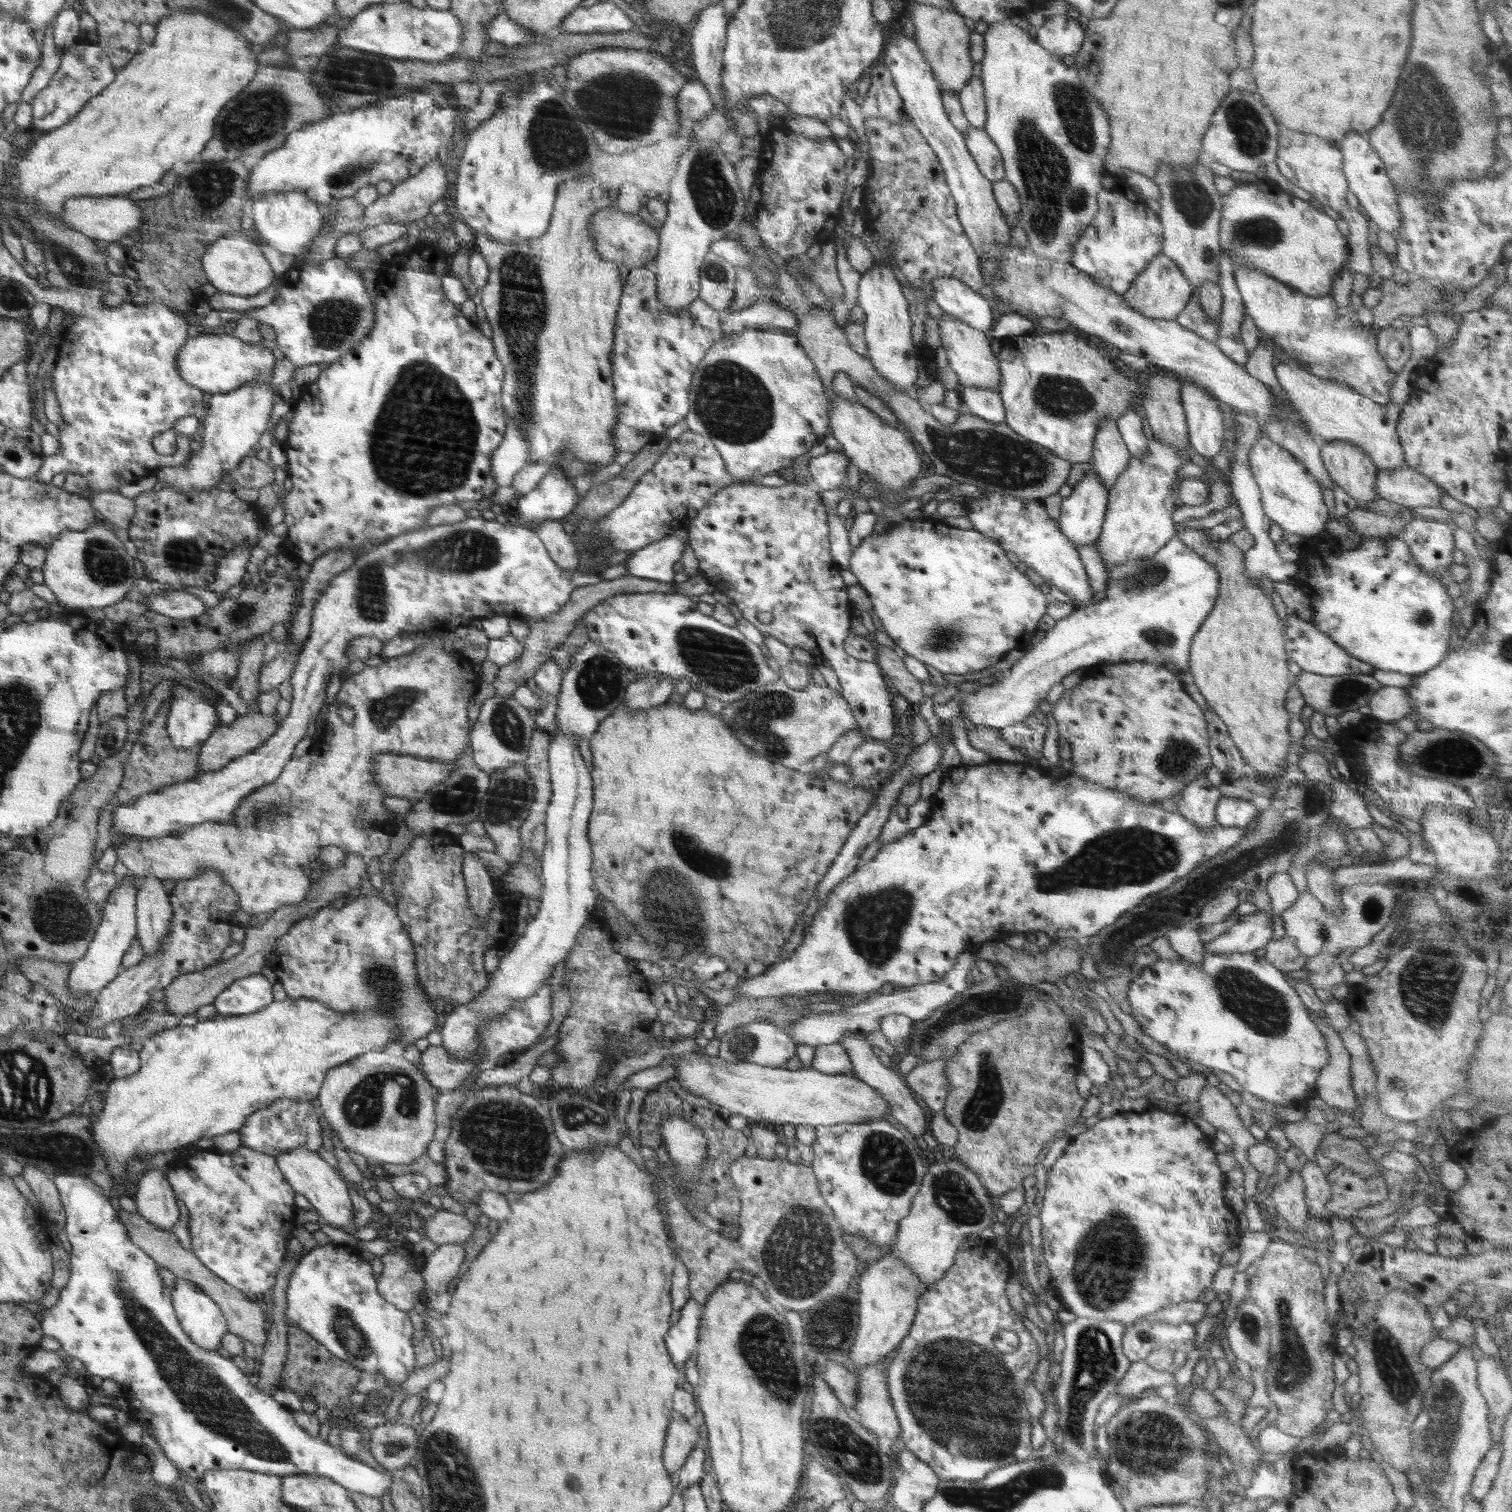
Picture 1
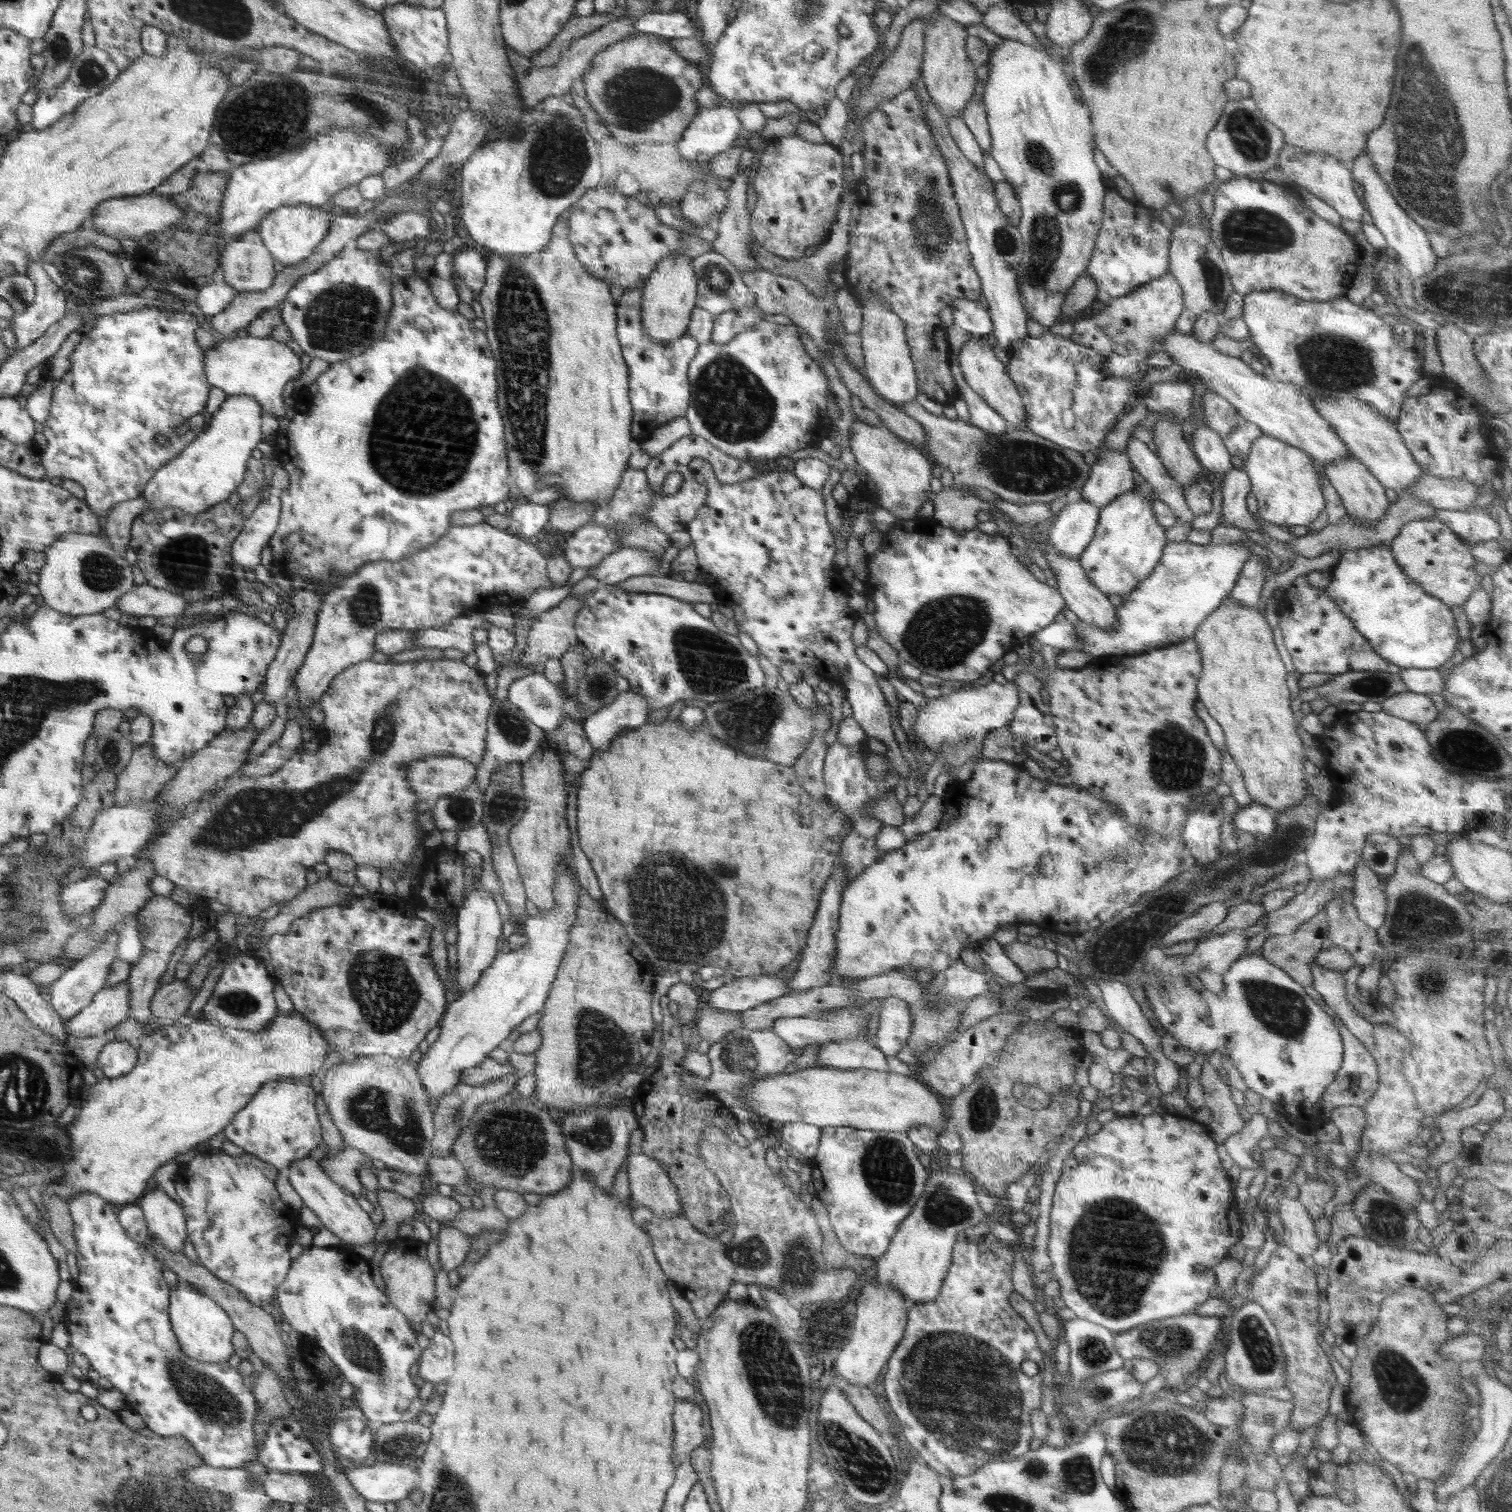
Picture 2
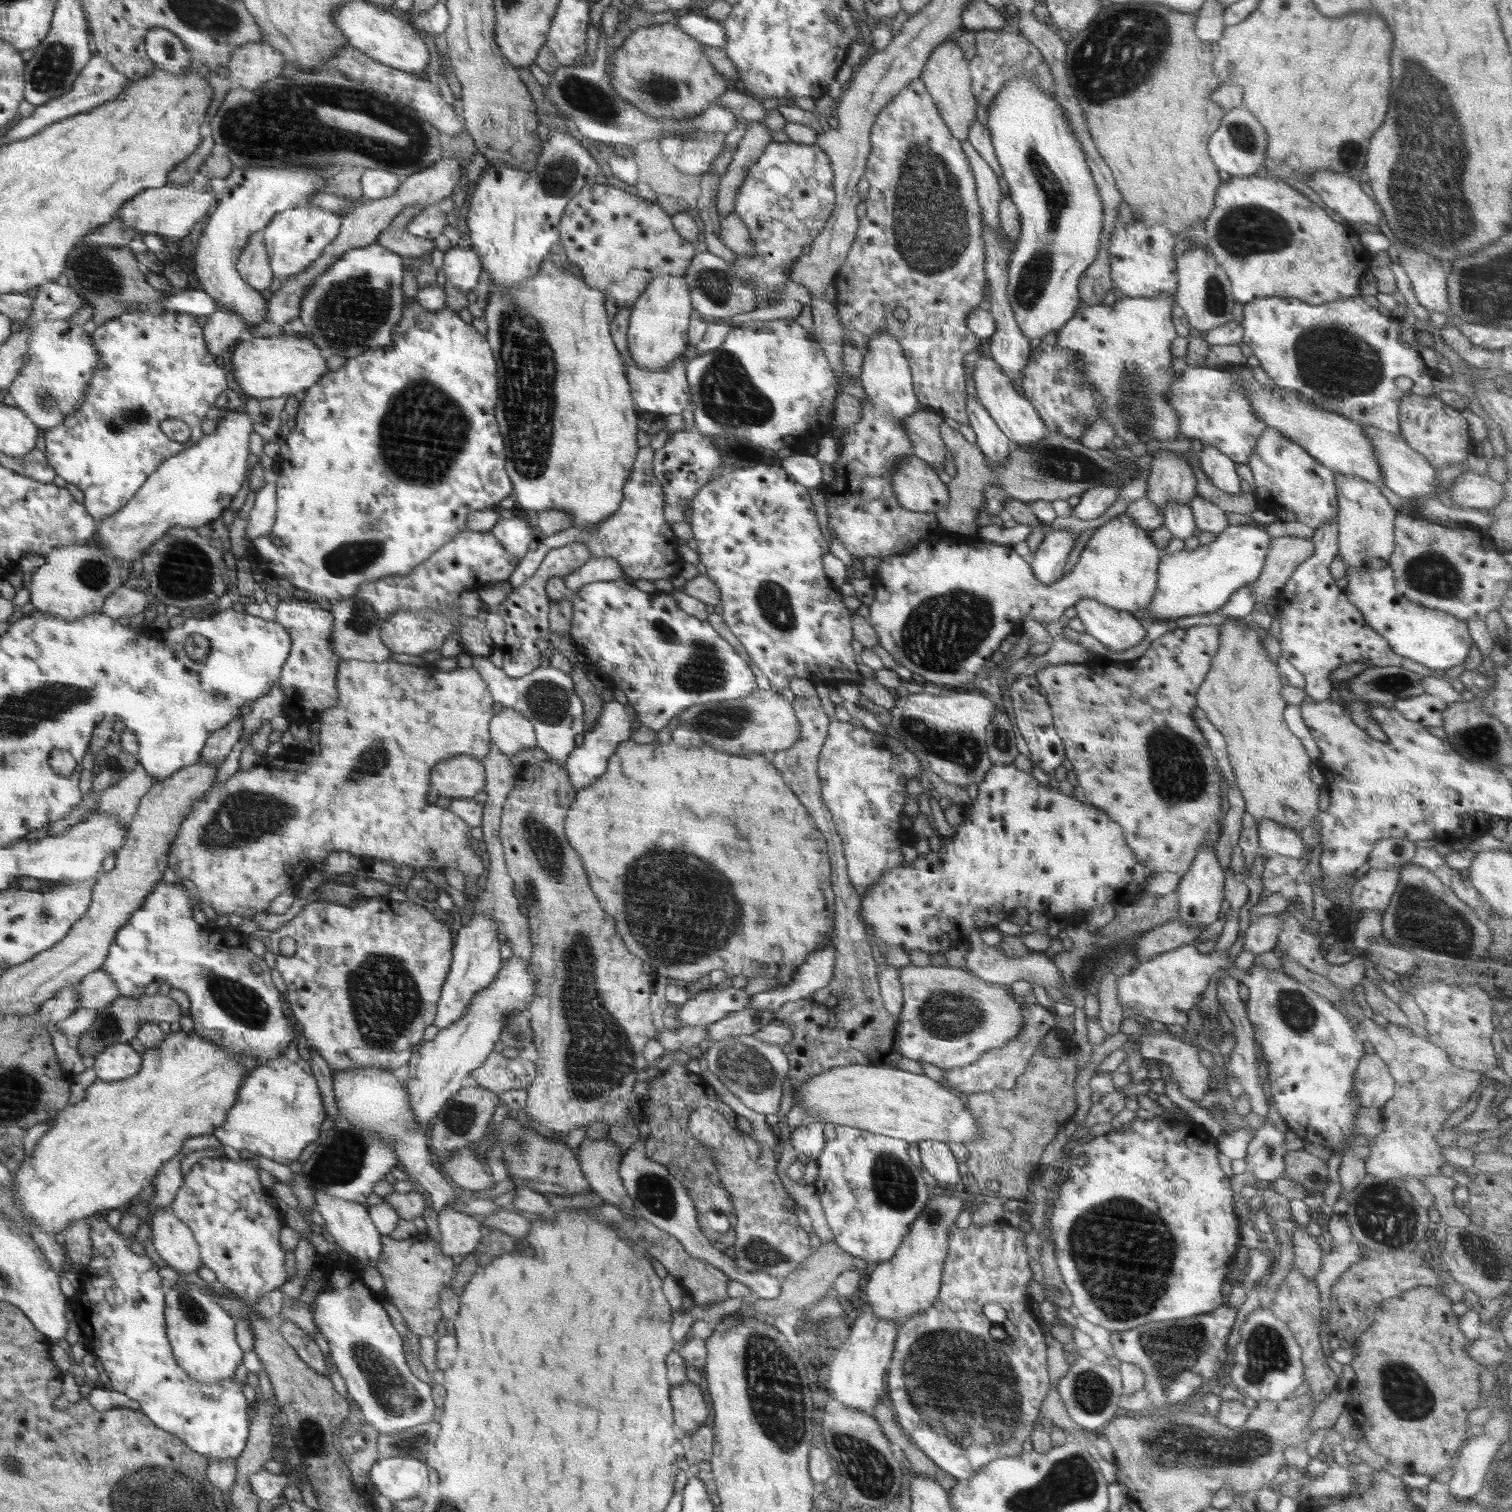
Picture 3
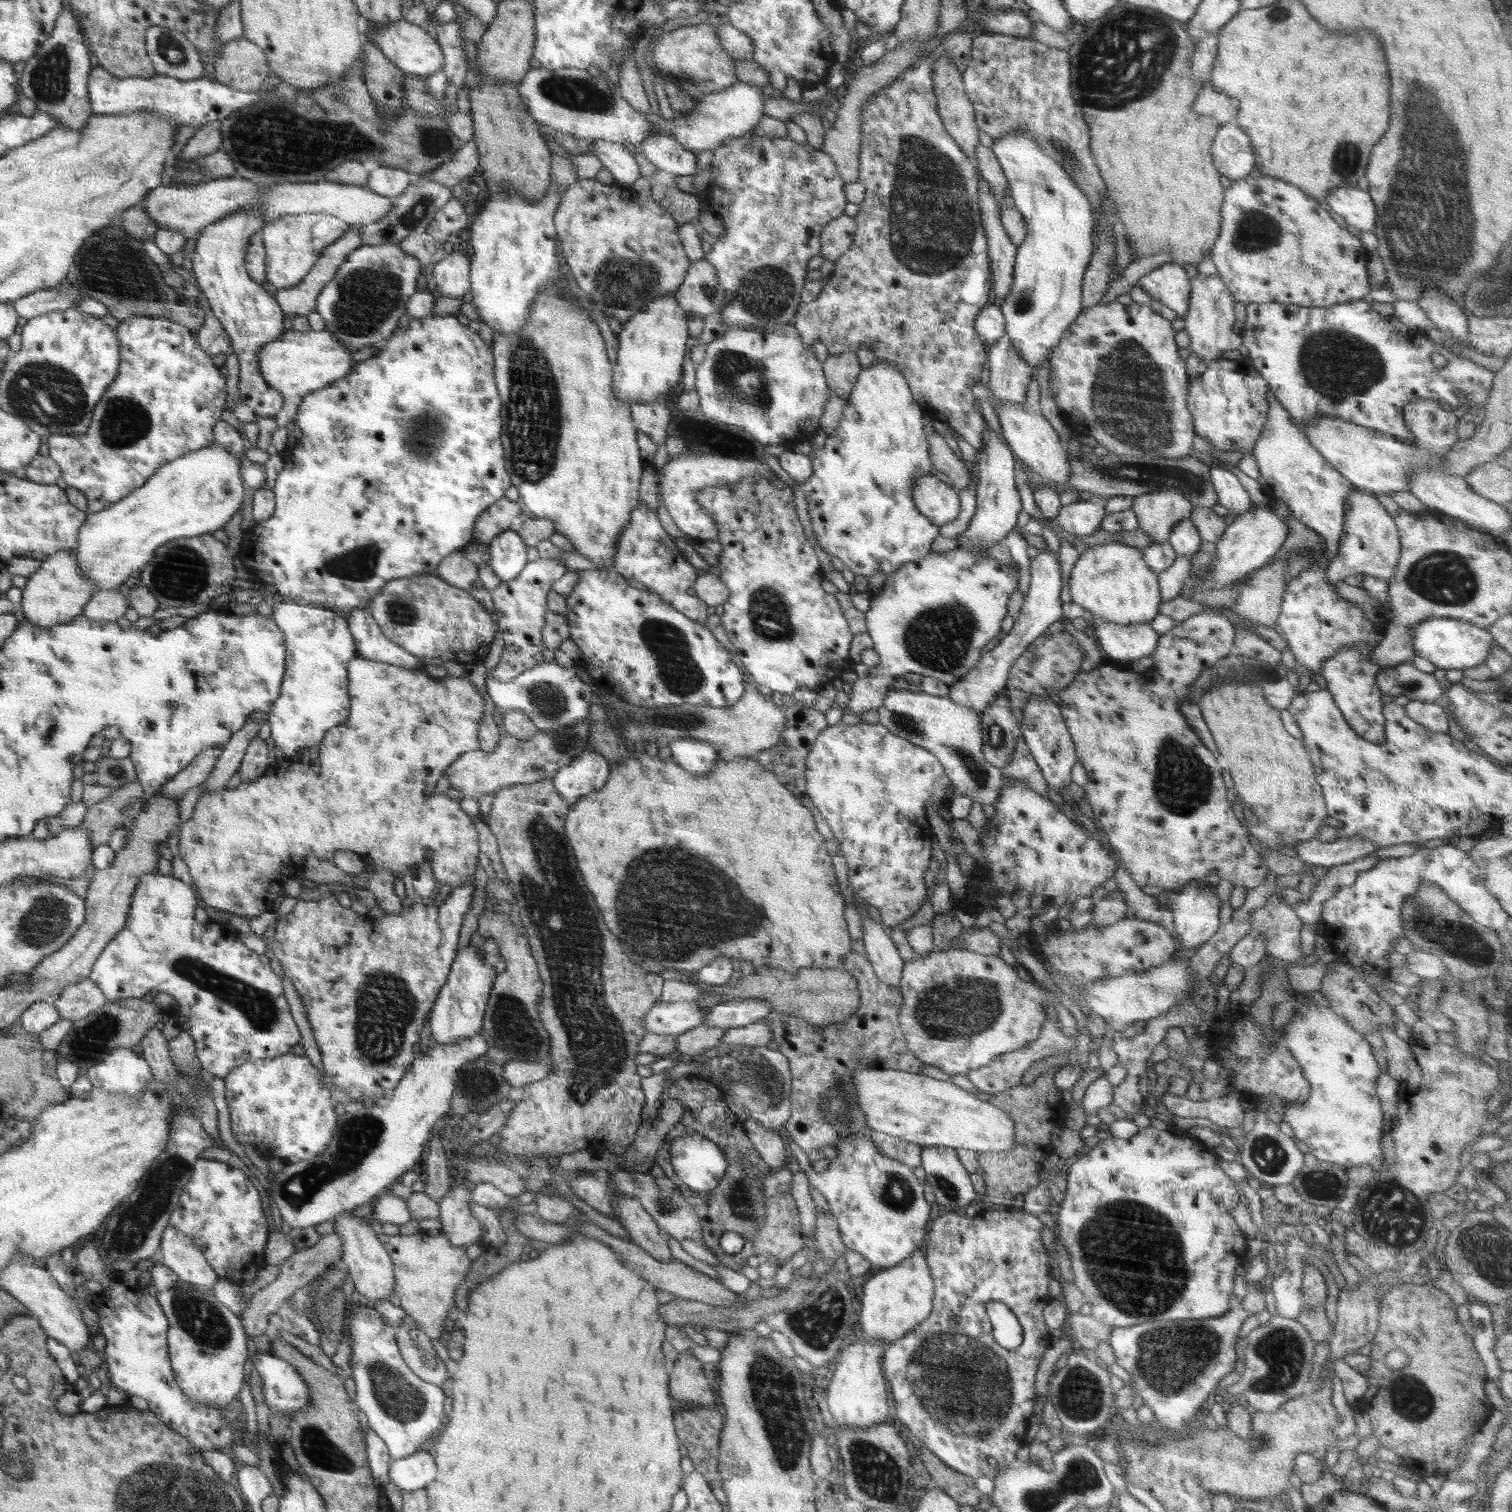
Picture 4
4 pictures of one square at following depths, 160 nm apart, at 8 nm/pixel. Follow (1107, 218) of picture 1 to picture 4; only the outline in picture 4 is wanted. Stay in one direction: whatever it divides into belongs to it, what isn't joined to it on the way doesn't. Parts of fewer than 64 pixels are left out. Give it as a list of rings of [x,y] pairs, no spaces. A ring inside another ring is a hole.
[[[1164,263],[1142,276],[1139,285],[1153,300],[1177,312],[1178,318],[1187,315],[1191,295],[1191,279],[1182,265]]]

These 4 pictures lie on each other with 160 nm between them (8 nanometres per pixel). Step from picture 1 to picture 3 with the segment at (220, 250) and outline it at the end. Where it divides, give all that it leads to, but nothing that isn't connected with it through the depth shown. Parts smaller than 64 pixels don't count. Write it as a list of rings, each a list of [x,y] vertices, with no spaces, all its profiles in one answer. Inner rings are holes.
[[[262,231],[255,232],[236,264],[238,271],[247,283],[261,292],[268,289],[274,280],[273,270],[270,270],[270,254],[266,254],[264,241],[262,240]]]

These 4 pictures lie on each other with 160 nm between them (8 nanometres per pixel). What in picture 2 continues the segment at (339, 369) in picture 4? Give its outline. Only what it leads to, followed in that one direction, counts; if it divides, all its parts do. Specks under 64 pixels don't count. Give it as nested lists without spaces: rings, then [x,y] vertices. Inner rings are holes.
[[[231,337],[224,342],[214,344],[207,352],[206,377],[216,388],[226,395],[250,396],[264,407],[266,412],[273,412],[278,421],[284,416],[282,408],[282,388],[302,372],[302,360],[288,348],[284,342],[271,337],[246,338]]]

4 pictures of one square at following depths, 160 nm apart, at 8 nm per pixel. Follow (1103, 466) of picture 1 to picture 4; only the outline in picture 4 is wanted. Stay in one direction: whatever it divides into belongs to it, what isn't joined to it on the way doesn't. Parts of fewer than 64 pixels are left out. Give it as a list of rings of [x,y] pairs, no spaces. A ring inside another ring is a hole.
[[[1086,500],[1062,506],[1055,519],[1062,530],[1076,536],[1088,536],[1100,528],[1105,515],[1104,503]]]

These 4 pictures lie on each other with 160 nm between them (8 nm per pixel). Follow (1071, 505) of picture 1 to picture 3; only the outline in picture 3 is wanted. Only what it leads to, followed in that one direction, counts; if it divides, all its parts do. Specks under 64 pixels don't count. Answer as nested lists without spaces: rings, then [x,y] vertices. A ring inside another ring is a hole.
[[[1064,527],[1050,530],[1045,535],[1036,553],[1029,557],[1033,575],[1041,583],[1055,583],[1062,578],[1066,560],[1074,548],[1077,536]]]

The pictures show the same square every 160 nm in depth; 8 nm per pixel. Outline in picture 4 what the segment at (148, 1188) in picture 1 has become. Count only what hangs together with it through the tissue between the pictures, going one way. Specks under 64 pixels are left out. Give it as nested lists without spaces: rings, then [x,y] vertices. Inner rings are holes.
[[[171,1224],[164,1230],[157,1255],[161,1257],[161,1264],[173,1270],[182,1282],[212,1290],[219,1280],[219,1274],[207,1263],[203,1252],[194,1246],[191,1237]]]

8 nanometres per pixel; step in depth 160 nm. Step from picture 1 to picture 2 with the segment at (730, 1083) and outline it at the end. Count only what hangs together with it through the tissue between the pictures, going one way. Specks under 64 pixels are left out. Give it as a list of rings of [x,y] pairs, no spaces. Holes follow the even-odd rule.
[[[812,1067],[802,1070],[797,1070],[794,1074],[785,1074],[779,1073],[776,1076],[766,1076],[764,1080],[756,1080],[756,1084],[751,1084],[750,1091],[745,1092],[746,1098],[742,1097],[742,1100],[752,1108],[753,1112],[755,1112],[755,1116],[762,1116],[762,1120],[776,1120],[776,1122],[783,1123],[795,1123],[798,1121],[805,1122],[806,1124],[813,1124],[814,1126],[820,1127],[821,1129],[829,1126],[839,1126],[839,1127],[852,1127],[855,1129],[868,1129],[873,1131],[892,1131],[892,1132],[903,1132],[906,1133],[910,1130],[910,1128],[919,1127],[920,1125],[934,1127],[936,1130],[941,1131],[942,1129],[949,1126],[946,1123],[946,1118],[948,1118],[947,1112],[947,1101],[944,1101],[943,1098],[937,1093],[932,1092],[928,1086],[924,1085],[922,1081],[918,1081],[915,1076],[907,1077],[901,1074],[896,1074],[896,1072],[888,1070],[888,1071],[876,1071],[870,1070],[869,1068],[856,1068],[854,1070],[842,1070],[840,1068],[832,1068],[832,1067]]]

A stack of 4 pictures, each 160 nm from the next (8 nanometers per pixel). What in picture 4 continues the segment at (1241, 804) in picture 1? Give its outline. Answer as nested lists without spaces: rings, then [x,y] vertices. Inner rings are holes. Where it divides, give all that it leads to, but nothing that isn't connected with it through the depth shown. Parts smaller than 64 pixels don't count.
[[[1314,837],[1308,842],[1296,843],[1294,850],[1308,866],[1332,868],[1364,858],[1377,852],[1378,847],[1362,837],[1346,837],[1328,843],[1320,842],[1318,837]]]

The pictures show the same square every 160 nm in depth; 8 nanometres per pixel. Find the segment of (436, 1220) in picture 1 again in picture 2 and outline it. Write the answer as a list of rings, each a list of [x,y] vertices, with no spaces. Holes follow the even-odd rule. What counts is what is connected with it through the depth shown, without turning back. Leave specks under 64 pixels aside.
[[[486,1206],[486,1208],[480,1210],[462,1209],[454,1218],[440,1223],[441,1227],[453,1226],[459,1228],[462,1232],[476,1236],[482,1230],[487,1230],[488,1233],[496,1228],[505,1231],[510,1221],[511,1219],[504,1216],[494,1206]]]

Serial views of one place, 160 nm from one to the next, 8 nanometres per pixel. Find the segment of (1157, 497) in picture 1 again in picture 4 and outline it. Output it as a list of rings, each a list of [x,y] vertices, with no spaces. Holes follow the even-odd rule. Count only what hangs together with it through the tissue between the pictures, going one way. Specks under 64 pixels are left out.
[[[1119,543],[1087,547],[1070,572],[1068,590],[1072,602],[1090,615],[1109,623],[1148,623],[1159,615],[1160,585],[1157,574],[1148,567],[1140,549]],[[966,549],[942,553],[930,551],[923,559],[900,565],[887,576],[879,593],[872,595],[872,604],[865,610],[867,633],[873,640],[873,649],[879,654],[879,663],[869,667],[869,674],[856,680],[844,713],[860,715],[881,707],[885,696],[898,677],[908,672],[930,676],[951,686],[975,667],[984,653],[982,648],[994,636],[1001,637],[1001,622],[1007,613],[1010,595],[1018,587],[1018,571],[1000,564],[994,557],[981,557]]]

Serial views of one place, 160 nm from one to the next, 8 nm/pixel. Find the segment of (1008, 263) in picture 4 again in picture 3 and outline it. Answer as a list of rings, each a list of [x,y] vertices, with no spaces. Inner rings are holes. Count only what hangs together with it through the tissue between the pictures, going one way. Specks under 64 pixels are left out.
[[[962,141],[961,147],[973,170],[984,225],[988,225],[993,231],[998,232],[1000,230],[999,204],[1000,199],[1004,196],[998,185],[998,177],[970,142]]]

